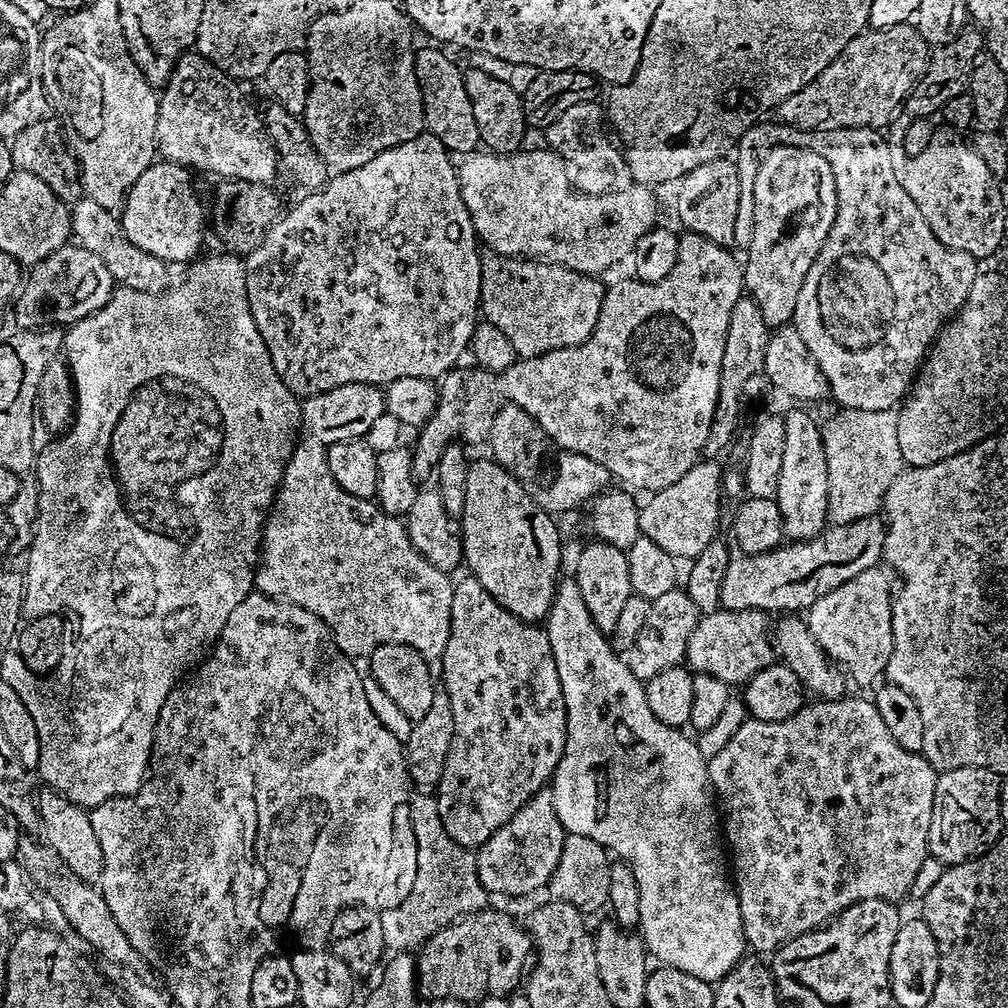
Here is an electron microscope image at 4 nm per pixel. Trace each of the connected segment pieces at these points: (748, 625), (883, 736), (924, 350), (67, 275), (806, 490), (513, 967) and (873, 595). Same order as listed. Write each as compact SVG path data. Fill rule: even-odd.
M717 610L703 615L690 640L687 663L697 673L722 679L731 686L743 685L751 676L758 674L764 668L769 668L774 662L774 656L772 656L774 636L773 633L772 636L768 633L768 620L770 620L769 613L758 610L738 610L737 612Z
M821 699L816 702L820 704L809 703L801 712L785 720L745 719L728 744L711 757L712 786L722 797L722 808L726 813L726 840L730 845L731 863L738 873L740 909L746 917L746 938L751 947L753 944L756 948L775 950L815 928L823 928L829 920L863 900L899 901L899 896L913 891L920 871L930 858L928 843L934 840L934 821L938 816L938 769L935 763L927 755L901 746L886 718L882 718L875 699L848 699Z
M829 128L823 133L822 151L825 158L832 164L832 169L836 171L836 193L840 198L840 209L836 211L836 221L832 232L828 235L828 241L822 246L820 253L816 255L814 270L808 274L806 291L802 296L802 311L798 316L798 321L800 320L798 331L802 334L808 349L812 351L812 356L815 357L818 366L823 370L824 376L829 380L831 399L836 399L840 403L841 409L893 411L907 397L922 367L922 361L927 357L932 345L935 344L940 329L964 305L978 275L977 257L962 250L946 247L934 234L930 222L926 222L922 210L918 210L914 198L910 198L910 194L906 194L904 183L900 181L898 164L896 168L896 160L892 157L892 148L888 145L888 140L884 135L883 131L875 128Z
M69 246L49 260L27 269L22 285L7 309L6 320L8 324L12 323L13 333L28 334L33 330L44 330L40 328L52 328L55 324L72 326L101 312L115 299L118 276L112 265L101 253L76 247Z
M796 406L796 409L793 410L792 413L787 413L784 416L784 421L786 422L786 455L782 458L782 478L778 482L778 490L774 494L774 499L777 504L780 505L780 509L782 509L784 514L784 530L785 533L793 541L799 542L801 540L812 540L816 536L819 536L821 532L824 531L825 528L829 527L830 524L830 515L829 515L829 508L828 503L830 502L830 470L828 469L828 462L827 462L827 450L824 448L824 433L822 431L821 425L818 423L816 425L816 420L814 417L811 416L808 412L803 412L803 407Z
M492 911L474 912L428 937L422 952L428 955L437 997L479 1002L485 996L512 994L519 984L521 987L534 960L533 937L521 921L520 925L514 917Z
M888 566L862 570L862 574L850 578L850 582L842 582L838 590L830 590L826 598L818 598L818 602L807 609L808 627L818 630L820 643L831 657L841 660L841 665L849 664L854 671L865 672L868 676L879 672L881 675L887 669L894 645L892 610L897 580L897 573Z

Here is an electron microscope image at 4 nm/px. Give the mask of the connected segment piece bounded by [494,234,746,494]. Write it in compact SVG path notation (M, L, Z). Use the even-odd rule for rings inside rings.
M688 234L683 237L680 250L680 260L676 268L666 277L653 284L646 284L639 278L624 280L616 288L616 293L611 293L606 304L606 311L601 316L600 325L592 332L592 337L578 346L550 350L541 356L530 356L517 359L514 366L505 372L499 373L494 380L494 390L498 394L496 404L499 408L505 407L508 399L516 395L516 400L523 411L529 412L540 421L545 429L551 430L550 436L561 444L561 449L578 454L586 454L598 462L602 462L612 473L613 477L625 480L633 489L649 488L649 493L656 493L663 488L674 485L705 455L704 447L712 440L712 424L716 421L716 404L720 401L720 379L724 370L724 352L728 349L728 331L730 320L746 292L746 272L731 256L729 249L722 244L715 244L704 236Z

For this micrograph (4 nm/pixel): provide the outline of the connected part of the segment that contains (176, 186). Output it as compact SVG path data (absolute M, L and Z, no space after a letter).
M180 170L167 171L152 172L148 179L130 194L130 202L125 203L122 208L122 232L125 237L130 238L132 247L141 254L147 254L149 257L152 255L156 260L184 262L189 259L192 247L199 242L200 235L204 232L204 208L200 205L199 198L192 193L191 186L188 185L189 177Z

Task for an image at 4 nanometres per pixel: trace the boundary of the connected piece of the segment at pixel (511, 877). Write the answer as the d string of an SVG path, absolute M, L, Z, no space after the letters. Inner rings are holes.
M533 799L506 826L502 826L482 848L482 879L493 893L528 896L544 888L562 868L564 824L552 804ZM484 852L484 856L483 856Z

